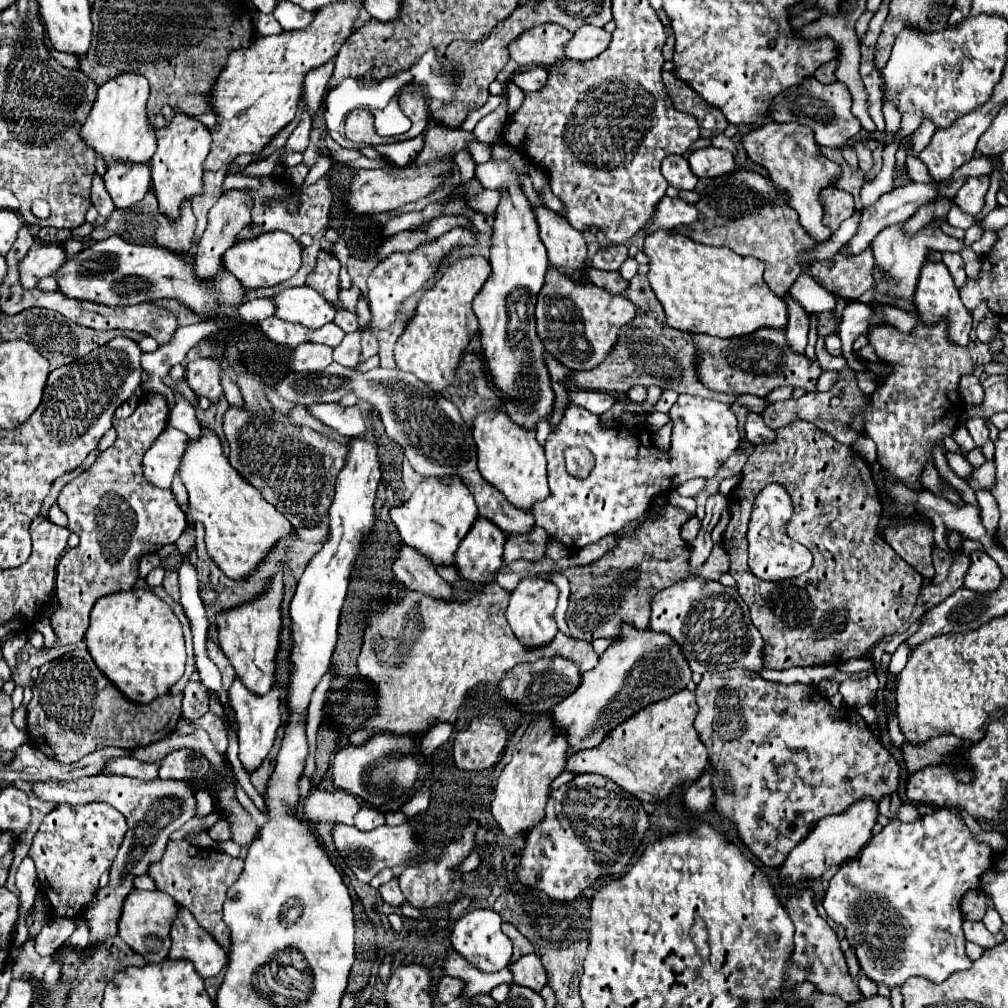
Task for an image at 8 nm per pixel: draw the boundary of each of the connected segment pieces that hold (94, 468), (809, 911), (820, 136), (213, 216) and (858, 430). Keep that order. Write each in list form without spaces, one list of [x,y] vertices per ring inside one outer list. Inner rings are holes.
[[[144,394],[134,414],[126,420],[114,420],[112,426],[118,432],[116,442],[96,456],[96,462],[84,470],[78,478],[68,482],[58,496],[58,506],[68,516],[68,528],[80,536],[80,544],[70,548],[58,562],[56,568],[56,600],[58,608],[52,612],[52,628],[58,636],[56,644],[80,642],[88,630],[90,610],[96,600],[110,594],[130,590],[138,578],[138,562],[144,554],[158,552],[166,544],[174,544],[186,530],[186,514],[178,506],[172,490],[158,490],[146,482],[142,476],[142,458],[154,440],[162,434],[168,424],[166,400],[158,394]]]
[[[804,888],[804,890],[796,890],[788,896],[786,902],[786,912],[790,914],[794,926],[796,926],[796,934],[794,934],[794,952],[792,958],[802,966],[802,964],[810,964],[812,972],[810,972],[810,982],[816,984],[818,990],[826,992],[826,994],[838,994],[842,998],[846,998],[846,1002],[858,1002],[860,990],[856,986],[856,982],[852,982],[850,974],[848,974],[848,966],[846,966],[846,956],[840,950],[840,940],[838,934],[830,928],[830,924],[816,912],[816,904],[814,904],[814,890]]]
[[[808,76],[798,86],[792,86],[788,90],[780,92],[770,102],[768,120],[796,122],[796,124],[810,126],[814,132],[814,138],[820,146],[838,146],[840,148],[840,146],[848,144],[852,138],[856,138],[856,134],[860,134],[860,130],[862,130],[860,122],[852,116],[850,108],[852,108],[852,98],[850,98],[848,88],[842,82],[822,84],[814,76]]]
[[[242,188],[242,190],[228,190],[224,192],[218,202],[212,206],[212,210],[208,212],[208,228],[206,232],[202,234],[200,238],[200,244],[198,244],[198,252],[196,252],[196,274],[200,278],[212,278],[220,266],[220,260],[222,260],[222,254],[234,244],[234,238],[236,234],[250,222],[250,214],[252,214],[252,206],[254,206],[254,200],[248,192],[248,188]]]
[[[842,370],[840,372],[842,378],[840,382],[828,390],[828,392],[808,392],[804,394],[800,400],[784,400],[784,402],[774,402],[770,404],[764,412],[762,418],[766,422],[766,426],[770,430],[778,430],[798,418],[812,422],[814,426],[818,426],[820,430],[832,434],[838,442],[852,446],[854,440],[862,434],[862,418],[860,418],[860,410],[866,408],[866,396],[860,392],[856,378],[854,378],[854,370]]]

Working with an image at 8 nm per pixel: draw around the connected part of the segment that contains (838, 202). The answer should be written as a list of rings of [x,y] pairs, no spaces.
[[[836,186],[822,188],[820,202],[824,206],[824,220],[822,222],[832,232],[836,232],[840,228],[840,224],[854,214],[854,198]]]

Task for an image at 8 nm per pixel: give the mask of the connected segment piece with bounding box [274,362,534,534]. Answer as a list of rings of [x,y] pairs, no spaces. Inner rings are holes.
[[[332,362],[322,372],[288,372],[274,386],[274,392],[284,400],[302,406],[318,402],[338,402],[344,394],[354,392],[358,400],[366,400],[380,414],[386,436],[404,448],[410,466],[420,476],[460,476],[470,486],[480,516],[494,522],[506,534],[524,534],[534,526],[534,518],[530,512],[512,506],[502,492],[484,482],[478,470],[472,430],[460,418],[458,408],[438,392],[430,390],[414,374],[400,368],[374,368],[370,372],[358,372],[354,368]]]

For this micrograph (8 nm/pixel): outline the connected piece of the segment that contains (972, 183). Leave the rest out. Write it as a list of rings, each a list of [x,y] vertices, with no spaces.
[[[970,176],[970,178],[966,178],[964,186],[954,196],[956,206],[966,214],[972,214],[972,216],[980,214],[980,210],[986,204],[988,186],[990,186],[988,176]]]

